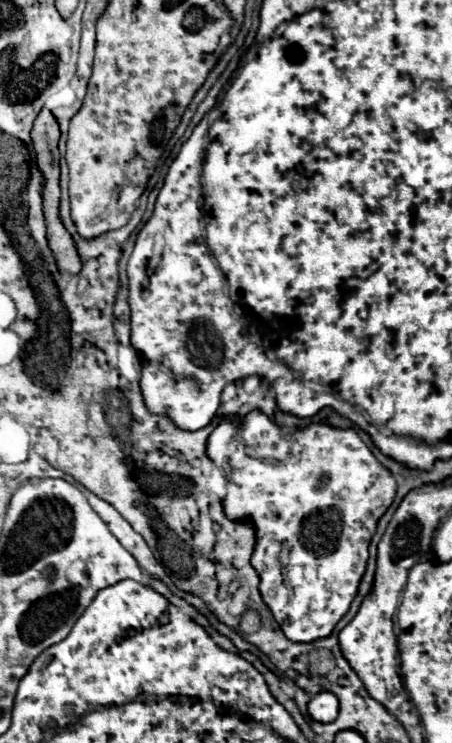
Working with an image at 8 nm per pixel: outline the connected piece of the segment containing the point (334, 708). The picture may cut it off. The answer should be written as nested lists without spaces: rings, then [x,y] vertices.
[[[320,691],[320,693],[312,695],[312,699],[308,703],[308,715],[314,721],[320,721],[320,723],[336,721],[336,717],[338,717],[338,699],[328,691]]]

